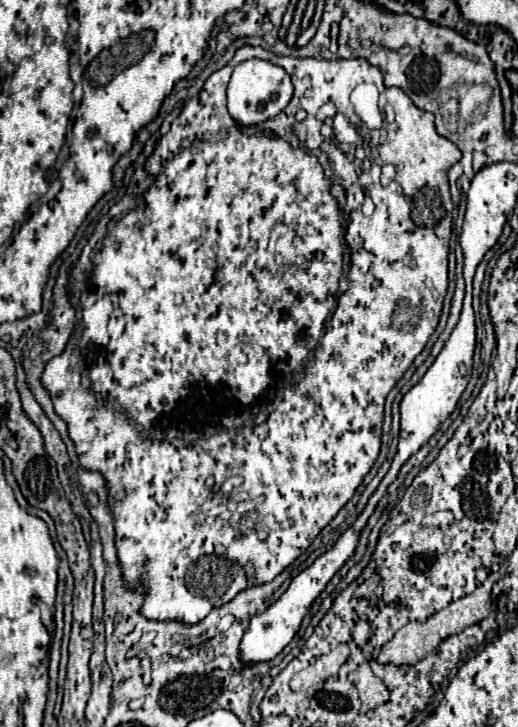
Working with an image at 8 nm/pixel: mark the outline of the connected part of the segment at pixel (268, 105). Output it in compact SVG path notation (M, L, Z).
M246 60L240 62L230 78L228 84L228 112L232 118L244 126L248 124L260 124L272 116L276 116L280 110L286 108L286 104L292 98L292 82L290 76L280 68L266 60Z

